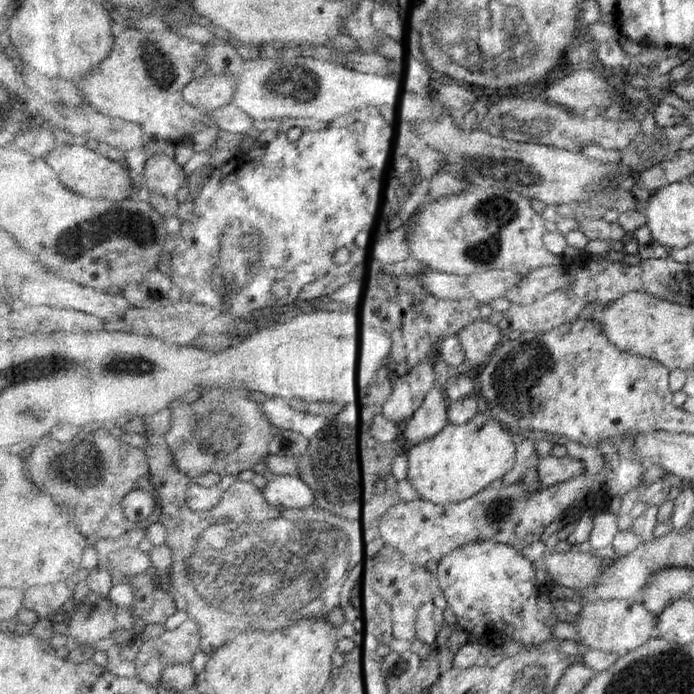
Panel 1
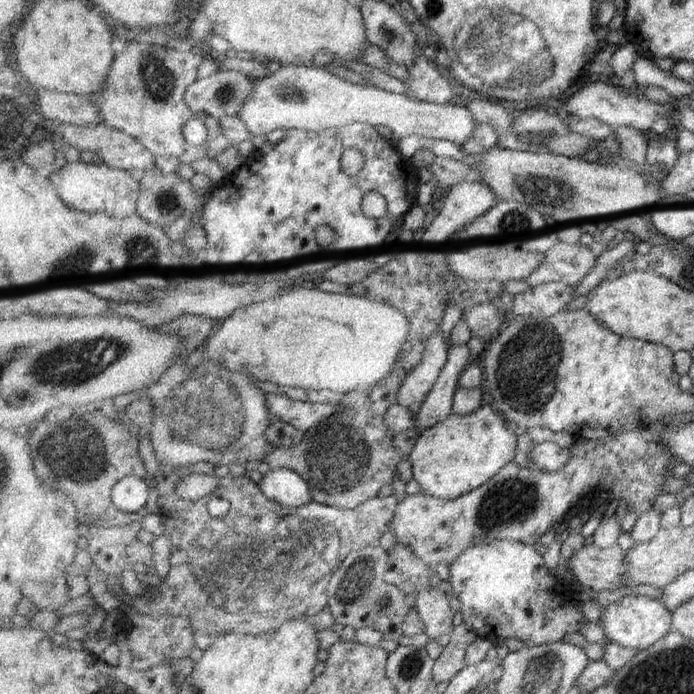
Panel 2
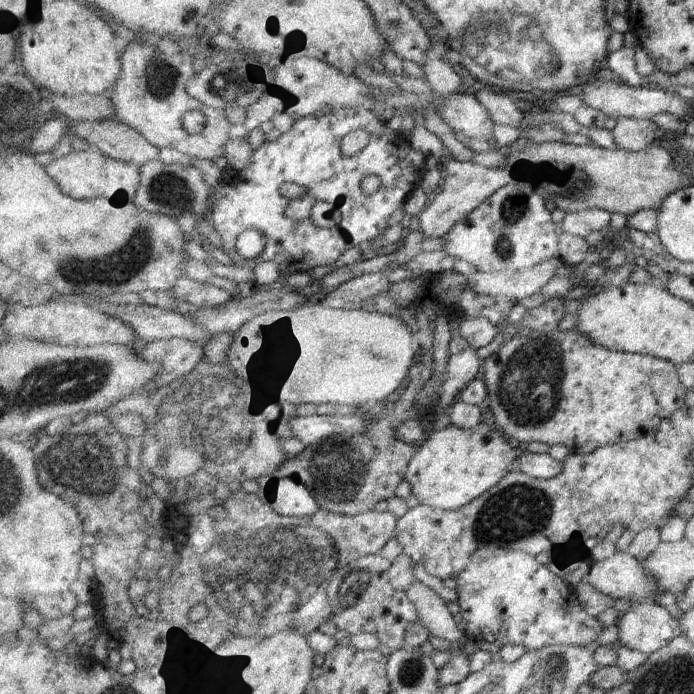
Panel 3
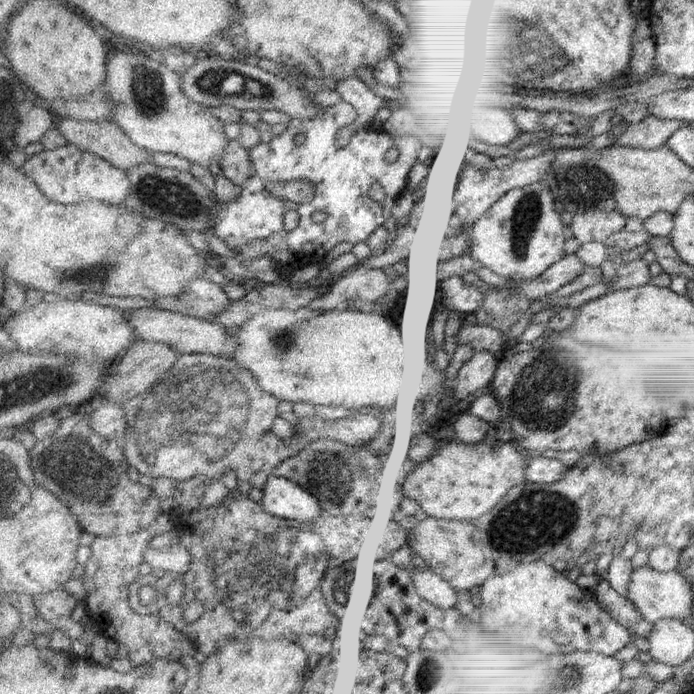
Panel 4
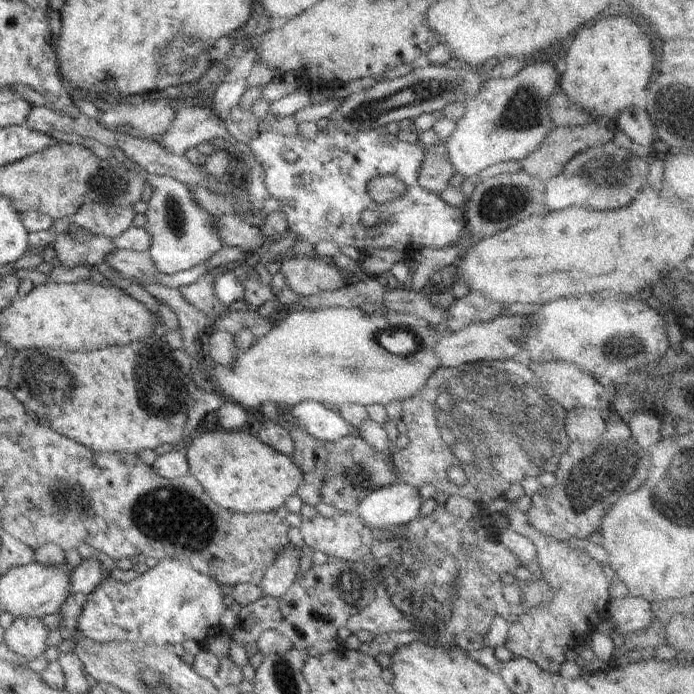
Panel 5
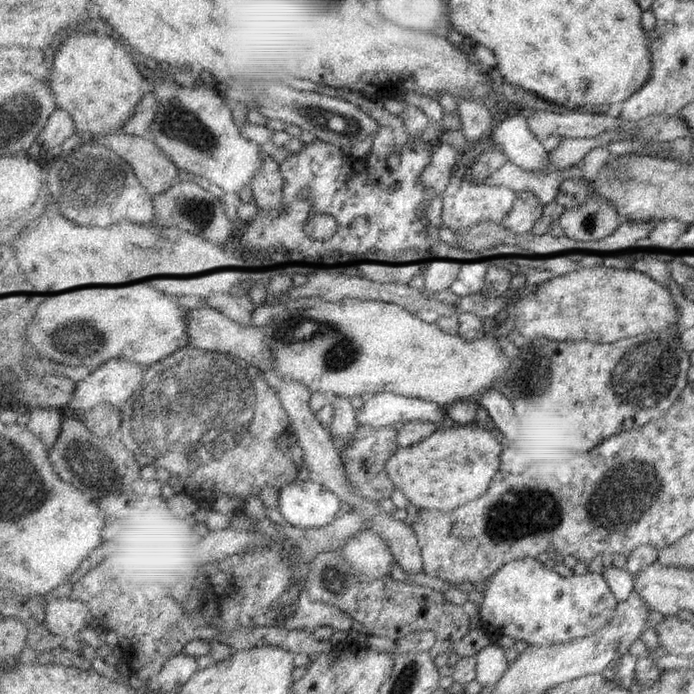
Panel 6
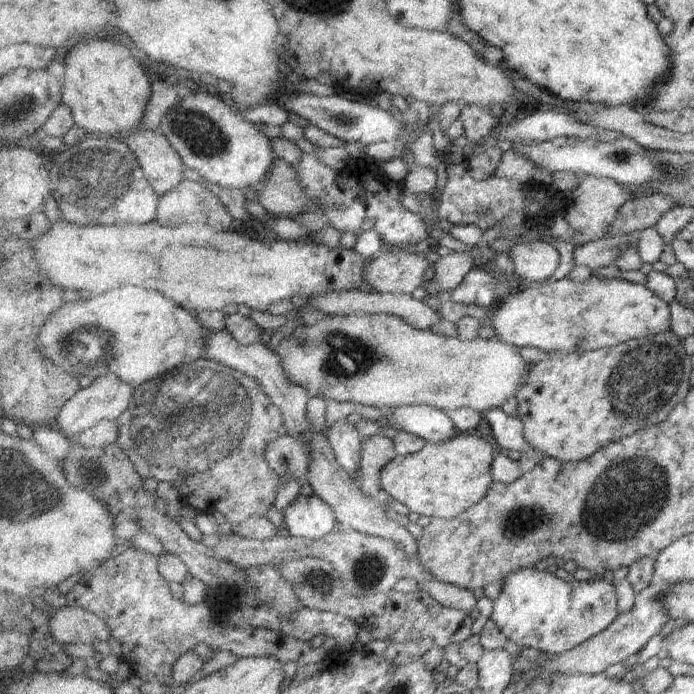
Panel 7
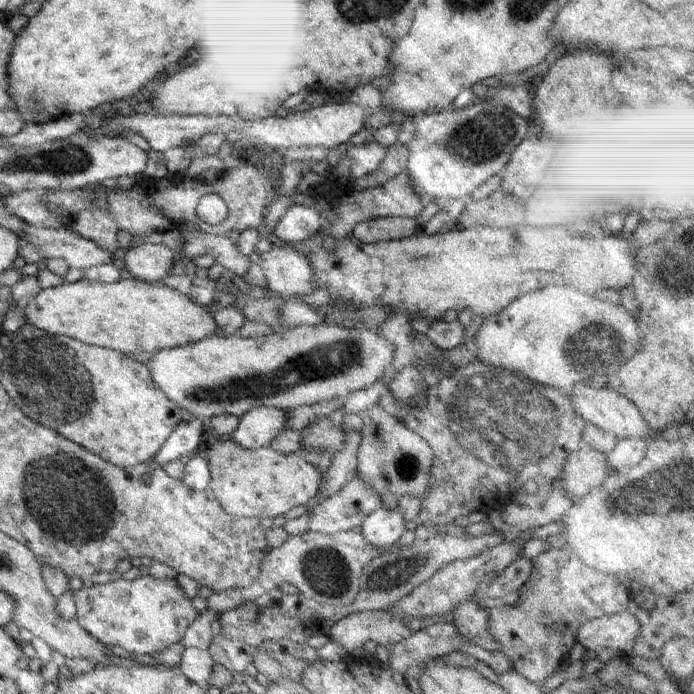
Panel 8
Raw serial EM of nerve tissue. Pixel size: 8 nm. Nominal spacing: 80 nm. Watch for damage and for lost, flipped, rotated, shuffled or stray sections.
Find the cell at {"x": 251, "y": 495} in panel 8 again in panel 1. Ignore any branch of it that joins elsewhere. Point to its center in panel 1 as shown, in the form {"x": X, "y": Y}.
{"x": 465, "y": 460}

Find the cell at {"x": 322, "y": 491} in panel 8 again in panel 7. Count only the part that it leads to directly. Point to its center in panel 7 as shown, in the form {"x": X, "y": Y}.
{"x": 345, "y": 438}

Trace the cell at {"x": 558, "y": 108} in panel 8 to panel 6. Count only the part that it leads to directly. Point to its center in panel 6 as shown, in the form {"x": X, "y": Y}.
{"x": 95, "y": 80}

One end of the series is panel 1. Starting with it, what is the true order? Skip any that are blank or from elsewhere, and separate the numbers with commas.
1, 2, 3, 4, 5, 6, 7, 8

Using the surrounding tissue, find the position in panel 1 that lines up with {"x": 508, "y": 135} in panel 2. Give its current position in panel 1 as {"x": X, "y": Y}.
{"x": 496, "y": 122}

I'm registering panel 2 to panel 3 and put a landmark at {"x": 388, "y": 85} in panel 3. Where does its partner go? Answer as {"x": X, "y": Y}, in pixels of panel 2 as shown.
{"x": 390, "y": 97}

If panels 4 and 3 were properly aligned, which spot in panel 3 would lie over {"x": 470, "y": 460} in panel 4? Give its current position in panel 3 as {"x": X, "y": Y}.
{"x": 461, "y": 448}

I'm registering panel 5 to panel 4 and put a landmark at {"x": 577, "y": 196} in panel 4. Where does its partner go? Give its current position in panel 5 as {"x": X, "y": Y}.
{"x": 126, "y": 193}

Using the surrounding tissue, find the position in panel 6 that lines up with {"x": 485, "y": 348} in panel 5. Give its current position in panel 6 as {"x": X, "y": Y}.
{"x": 207, "y": 336}

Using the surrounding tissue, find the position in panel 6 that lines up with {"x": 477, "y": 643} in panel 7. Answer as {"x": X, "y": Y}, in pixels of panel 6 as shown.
{"x": 477, "y": 638}

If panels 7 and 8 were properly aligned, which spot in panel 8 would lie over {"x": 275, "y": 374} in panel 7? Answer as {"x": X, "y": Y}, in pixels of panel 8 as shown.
{"x": 418, "y": 374}

